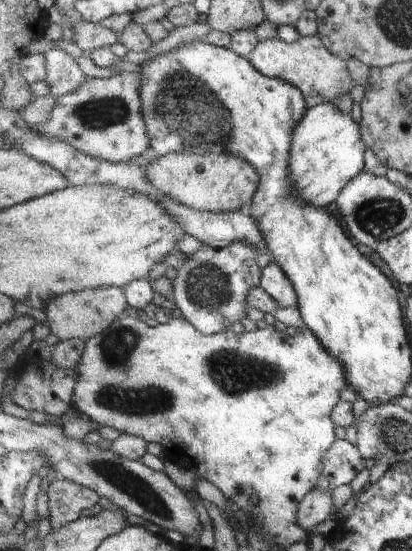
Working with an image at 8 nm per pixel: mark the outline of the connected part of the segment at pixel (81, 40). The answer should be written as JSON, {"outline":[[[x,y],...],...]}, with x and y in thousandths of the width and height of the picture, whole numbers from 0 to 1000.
{"outline":[[[184,42],[180,53],[180,76],[209,98],[223,91],[265,87],[286,80],[291,65],[284,58],[260,54],[238,42]]]}

